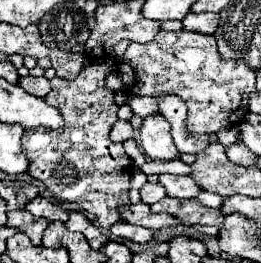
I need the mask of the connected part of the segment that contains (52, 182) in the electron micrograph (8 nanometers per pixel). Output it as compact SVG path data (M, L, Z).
M91 61L73 81L65 79L51 79L51 93L47 95L47 103L59 109L63 119L67 121L65 129L57 131L45 131L45 129L29 129L23 135L23 149L29 157L29 175L43 181L45 187L51 191L51 195L57 201L73 201L79 203L85 211L99 217L99 225L103 229L109 229L111 225L119 223L119 207L129 205L129 181L133 173L133 161L127 157L123 143L113 143L109 139L109 131L117 121L117 105L113 103L113 91L105 85L105 77L111 71L111 65L107 61Z

